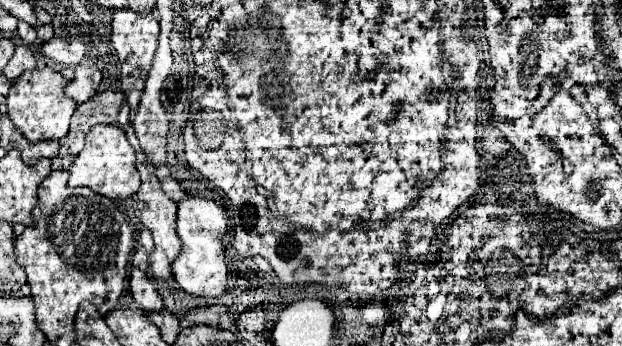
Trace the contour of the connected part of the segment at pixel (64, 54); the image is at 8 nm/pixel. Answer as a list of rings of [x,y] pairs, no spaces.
[[[52,38],[50,42],[44,42],[40,46],[40,52],[56,62],[62,62],[66,66],[78,66],[82,64],[86,46],[80,38]]]

